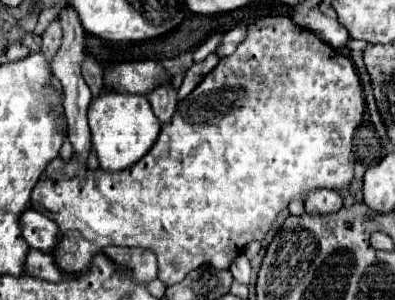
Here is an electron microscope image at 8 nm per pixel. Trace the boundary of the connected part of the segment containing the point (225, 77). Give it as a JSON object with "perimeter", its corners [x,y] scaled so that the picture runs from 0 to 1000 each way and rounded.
{"perimeter":[[[684,53],[663,60],[648,80],[633,87],[628,120],[608,153],[597,160],[592,180],[557,193],[552,220],[466,327],[451,340],[446,380],[425,413],[410,420],[405,453],[385,500],[344,547],[304,573],[263,573],[263,567],[218,567],[218,553],[197,547],[197,533],[182,520],[177,540],[162,540],[157,527],[142,527],[122,547],[111,580],[101,587],[96,613],[86,620],[86,700],[122,720],[137,733],[157,773],[157,807],[147,813],[137,840],[137,867],[152,900],[203,913],[228,900],[233,867],[248,840],[258,840],[268,820],[349,820],[349,827],[375,827],[395,847],[400,860],[400,927],[420,947],[451,947],[471,913],[496,900],[501,887],[537,880],[542,893],[582,893],[592,860],[623,827],[628,807],[638,800],[668,800],[673,780],[684,773],[694,733],[714,700],[729,693],[729,680],[749,660],[770,667],[770,647],[805,633],[805,627],[835,627],[835,633],[876,633],[891,613],[896,593],[896,540],[901,540],[901,507],[891,487],[896,433],[916,413],[922,387],[922,320],[916,320],[916,287],[906,267],[906,247],[886,207],[886,193],[856,180],[846,160],[820,147],[795,107],[744,87],[744,73],[724,53]]]}

